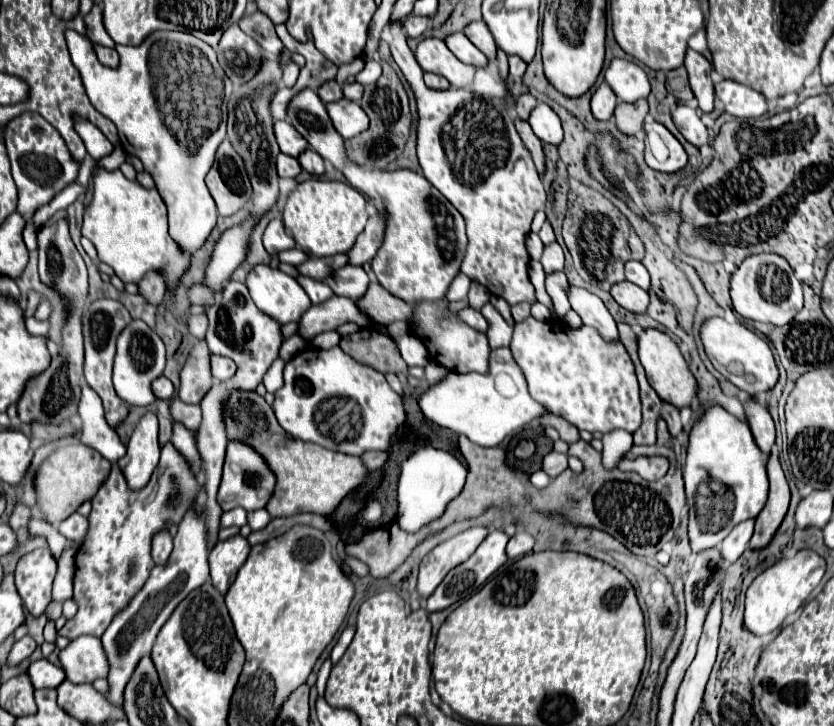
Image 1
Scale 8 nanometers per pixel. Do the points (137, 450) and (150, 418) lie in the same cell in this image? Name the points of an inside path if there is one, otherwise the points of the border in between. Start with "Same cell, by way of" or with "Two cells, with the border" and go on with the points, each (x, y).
Same cell, by way of (149, 436)

